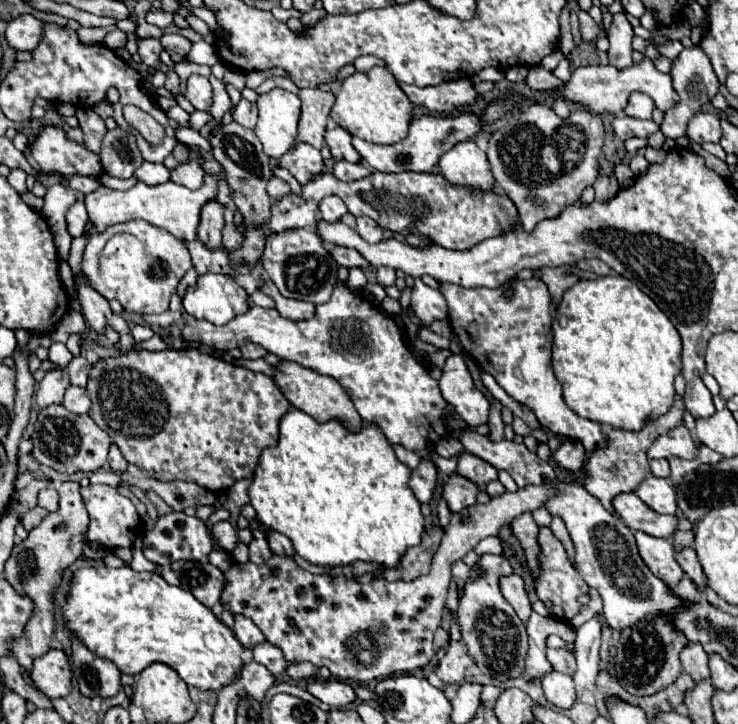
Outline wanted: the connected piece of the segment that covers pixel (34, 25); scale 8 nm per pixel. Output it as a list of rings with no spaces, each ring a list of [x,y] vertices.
[[[31,14],[17,16],[11,22],[7,22],[5,40],[13,50],[29,50],[31,52],[33,48],[37,48],[39,40],[41,40],[41,26],[43,26],[43,22],[39,22]]]

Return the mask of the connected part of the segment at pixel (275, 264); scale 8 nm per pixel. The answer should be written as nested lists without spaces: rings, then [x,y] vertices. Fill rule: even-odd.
[[[285,230],[267,236],[265,252],[261,256],[269,278],[275,282],[279,292],[287,298],[297,298],[313,304],[323,304],[331,298],[333,286],[337,284],[337,262],[323,248],[321,238],[309,230]]]

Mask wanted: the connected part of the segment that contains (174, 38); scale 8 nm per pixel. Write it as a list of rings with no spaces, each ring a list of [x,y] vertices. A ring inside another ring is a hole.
[[[163,34],[159,38],[159,42],[161,42],[163,50],[167,50],[167,52],[179,52],[181,56],[189,54],[189,50],[191,50],[191,42],[187,38],[183,38],[183,36],[177,36],[177,34]]]

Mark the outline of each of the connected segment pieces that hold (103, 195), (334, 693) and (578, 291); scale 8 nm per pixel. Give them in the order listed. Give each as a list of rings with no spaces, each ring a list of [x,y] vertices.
[[[207,174],[205,184],[199,190],[189,190],[189,188],[179,186],[175,182],[163,182],[163,184],[157,184],[157,186],[137,182],[131,190],[125,190],[125,192],[111,190],[111,188],[103,186],[101,190],[85,194],[83,204],[85,204],[87,214],[89,214],[91,232],[81,234],[79,238],[73,238],[71,254],[69,254],[69,260],[67,260],[73,274],[77,274],[81,270],[81,256],[83,256],[83,248],[85,248],[89,236],[91,234],[101,234],[113,224],[121,224],[121,222],[129,222],[129,220],[145,220],[145,222],[151,222],[157,228],[163,228],[163,230],[171,232],[177,238],[185,238],[189,242],[195,240],[197,238],[197,224],[199,224],[199,210],[207,200],[217,196],[217,180],[219,180],[217,176]]]
[[[311,678],[305,686],[309,694],[319,698],[321,702],[341,708],[345,704],[351,704],[355,700],[355,692],[349,684],[343,684],[339,680],[323,680],[323,678]]]
[[[623,276],[579,280],[569,288],[553,322],[553,372],[563,388],[565,404],[581,418],[623,430],[639,430],[647,420],[663,416],[673,400],[673,380],[681,372],[681,338],[659,306]]]

